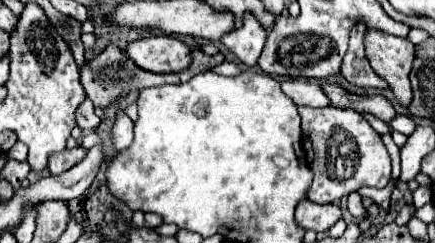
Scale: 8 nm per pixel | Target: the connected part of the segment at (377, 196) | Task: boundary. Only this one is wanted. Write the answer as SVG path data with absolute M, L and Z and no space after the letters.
M395 183L387 185L385 189L369 189L369 187L363 187L363 189L359 189L357 193L363 195L363 197L371 197L371 199L381 207L381 209L389 211L389 197L391 197L393 189L395 189Z

